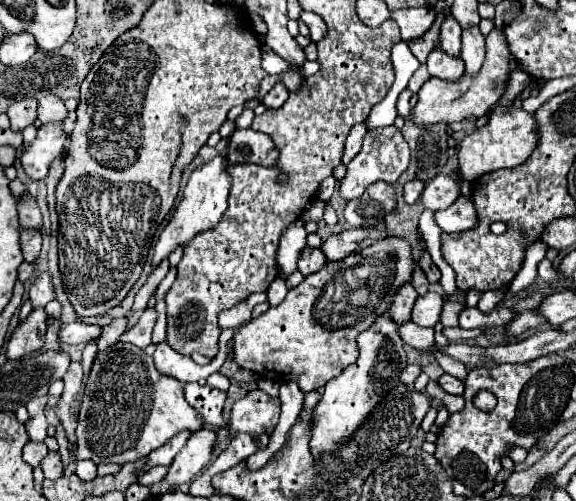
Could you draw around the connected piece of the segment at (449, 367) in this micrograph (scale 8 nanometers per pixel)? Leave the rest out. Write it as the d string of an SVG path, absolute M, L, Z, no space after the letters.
M434 352L434 356L436 356L436 360L438 360L438 364L442 366L442 370L444 372L448 372L450 376L454 376L454 378L458 378L460 382L464 382L466 380L466 366L462 364L462 362L456 362L456 360L452 360L450 356L446 356L446 354L442 354L442 352Z

